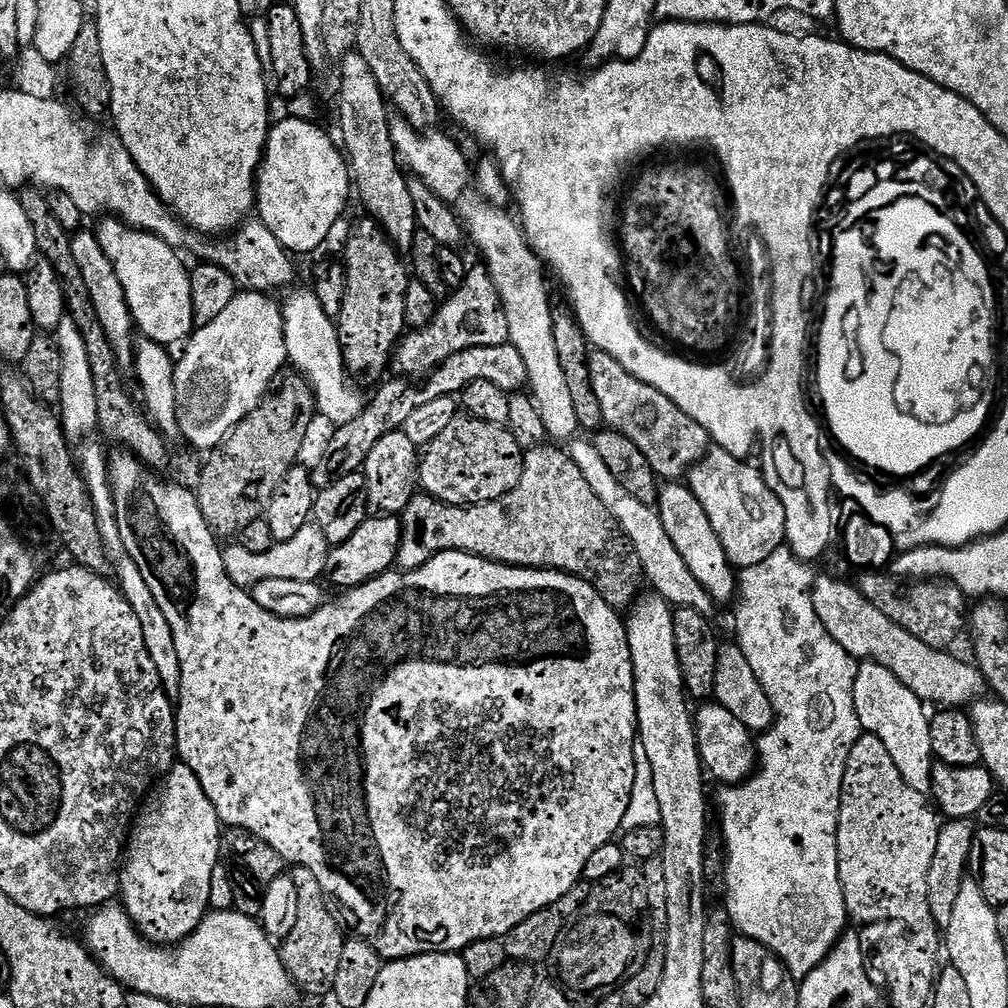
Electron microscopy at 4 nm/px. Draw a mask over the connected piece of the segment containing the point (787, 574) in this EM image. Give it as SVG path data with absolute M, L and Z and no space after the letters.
M783 547L774 554L770 554L766 562L758 562L758 566L750 566L739 573L738 601L740 600L740 605L736 608L734 640L739 644L742 654L746 654L746 662L750 662L750 670L754 670L762 690L766 690L772 709L776 712L776 719L772 727L759 733L756 744L758 763L752 775L743 783L720 788L720 828L724 831L724 852L728 855L728 865L724 868L724 880L728 883L728 904L726 903L728 919L732 921L739 935L741 932L742 935L757 940L757 945L771 950L773 957L782 964L784 960L783 967L797 982L809 976L828 957L833 946L839 942L842 933L847 929L844 927L849 927L850 924L838 870L838 822L840 821L842 778L846 774L846 762L850 758L850 750L854 750L854 746L860 741L862 735L858 710L854 706L854 678L858 664L849 652L842 650L842 646L834 642L834 638L830 638L826 626L822 626L812 601L814 572L808 568L811 567L805 561L796 557L787 547Z

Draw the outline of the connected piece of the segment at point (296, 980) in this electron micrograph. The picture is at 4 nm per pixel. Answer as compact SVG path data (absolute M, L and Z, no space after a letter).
M296 866L291 869L290 875L298 890L298 919L295 921L293 930L283 937L284 944L279 945L280 957L284 959L286 970L292 975L292 982L301 993L309 992L312 996L320 996L323 992L328 994L335 984L346 936L340 933L340 924L328 909L329 897L322 890L318 878L314 878L314 870Z

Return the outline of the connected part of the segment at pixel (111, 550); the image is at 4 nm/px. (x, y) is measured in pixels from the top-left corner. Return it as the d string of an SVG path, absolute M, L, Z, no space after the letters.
M85 443L79 449L78 467L80 477L88 487L88 493L94 506L94 514L98 518L98 534L102 534L102 546L106 550L108 560L114 569L118 587L124 593L126 602L130 602L134 614L138 614L138 622L142 622L142 638L146 638L146 650L150 650L150 659L153 660L154 666L158 666L158 678L164 689L168 691L169 697L176 698L180 695L180 679L182 678L182 662L178 662L178 646L174 646L173 631L166 620L166 615L163 614L161 607L158 606L158 602L151 594L146 579L135 564L134 558L127 553L126 546L123 545L115 508L114 476L109 471L109 457L94 443Z

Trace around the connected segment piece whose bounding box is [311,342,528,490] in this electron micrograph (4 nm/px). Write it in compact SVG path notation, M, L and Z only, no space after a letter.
M509 342L502 346L470 347L469 350L458 351L440 364L421 384L400 378L385 381L377 387L378 392L374 398L365 403L358 418L337 427L322 464L311 473L313 484L317 489L327 490L334 481L341 480L346 474L361 471L370 450L374 450L374 446L378 446L378 442L386 438L386 434L401 431L414 410L441 397L459 395L465 387L478 379L492 381L507 394L512 394L515 393L514 390L523 389L528 383L526 364L517 348Z

